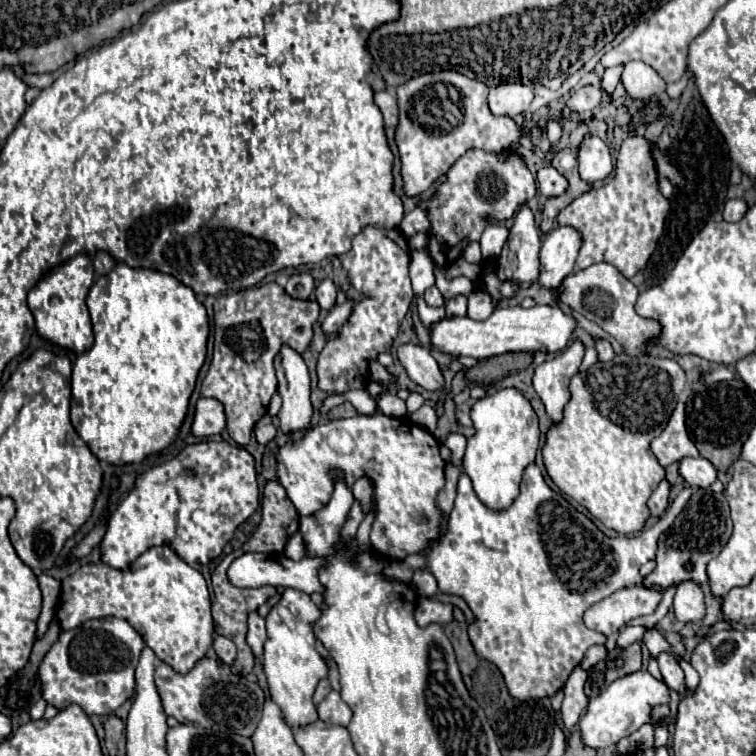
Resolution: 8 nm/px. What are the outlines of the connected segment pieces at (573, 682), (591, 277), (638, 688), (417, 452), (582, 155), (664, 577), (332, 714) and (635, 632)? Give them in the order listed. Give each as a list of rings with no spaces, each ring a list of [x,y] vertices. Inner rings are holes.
[[[577,666],[563,692],[565,692],[565,700],[563,700],[563,706],[561,706],[561,712],[563,712],[563,722],[565,726],[575,726],[579,722],[579,716],[581,716],[581,710],[585,710],[587,706],[587,696],[583,692],[583,684],[587,680],[587,670],[583,670],[581,666]]]
[[[597,262],[597,264],[591,264],[589,268],[575,270],[569,276],[565,276],[559,286],[559,300],[563,304],[583,314],[585,318],[593,320],[595,324],[599,324],[617,342],[621,342],[625,352],[631,356],[645,354],[643,352],[645,346],[653,336],[657,336],[657,330],[661,330],[657,322],[649,322],[635,312],[637,294],[639,294],[637,288],[613,264],[607,264],[607,262]]]
[[[647,670],[617,678],[603,694],[589,700],[587,714],[579,722],[583,742],[591,748],[615,746],[615,742],[619,742],[621,738],[627,738],[643,724],[649,724],[651,712],[657,704],[669,704],[669,688],[657,678],[653,678]]]
[[[385,414],[375,416],[355,416],[355,418],[343,418],[335,422],[321,422],[319,426],[307,430],[307,434],[293,444],[287,444],[277,454],[277,474],[281,486],[287,490],[287,496],[295,504],[297,512],[301,516],[311,516],[321,506],[325,506],[331,500],[333,488],[337,478],[351,488],[359,478],[373,480],[373,502],[375,502],[375,522],[371,530],[371,546],[373,550],[383,556],[385,560],[403,560],[405,556],[423,552],[431,546],[431,542],[441,540],[441,524],[443,524],[443,512],[437,506],[437,492],[445,486],[445,462],[439,456],[439,442],[435,436],[417,424],[409,420],[389,418]],[[343,434],[351,436],[351,450],[343,450]]]
[[[587,136],[579,146],[579,174],[585,182],[605,180],[613,170],[609,146],[601,138]]]
[[[697,490],[687,502],[687,506],[683,508],[683,512],[675,518],[675,522],[659,536],[659,548],[655,558],[656,568],[649,576],[643,578],[643,584],[669,588],[685,580],[695,580],[701,582],[706,609],[720,608],[720,599],[712,595],[708,585],[706,568],[709,560],[713,560],[723,550],[723,544],[729,540],[731,528],[733,526],[731,526],[729,506],[725,502],[725,496],[711,490]]]
[[[331,690],[327,694],[327,698],[317,706],[319,710],[319,720],[323,720],[325,724],[331,724],[331,726],[349,726],[351,718],[353,718],[353,712],[349,710],[349,706],[341,700],[339,692]]]
[[[625,626],[625,628],[619,632],[617,646],[625,648],[625,646],[629,646],[629,644],[633,644],[633,642],[641,642],[641,638],[643,638],[645,632],[647,632],[645,626]]]

